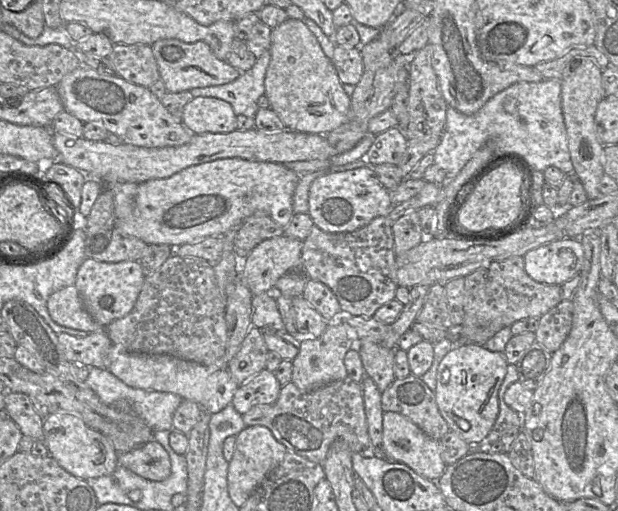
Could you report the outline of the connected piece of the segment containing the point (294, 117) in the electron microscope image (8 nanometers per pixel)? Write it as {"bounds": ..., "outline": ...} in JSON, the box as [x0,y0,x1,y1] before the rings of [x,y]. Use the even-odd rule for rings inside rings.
{"bounds":[265,18,351,134],"outline":[[[287,18],[272,29],[270,63],[266,70],[265,95],[286,128],[306,133],[328,134],[349,120],[351,99],[336,69],[317,38],[299,19]]]}

